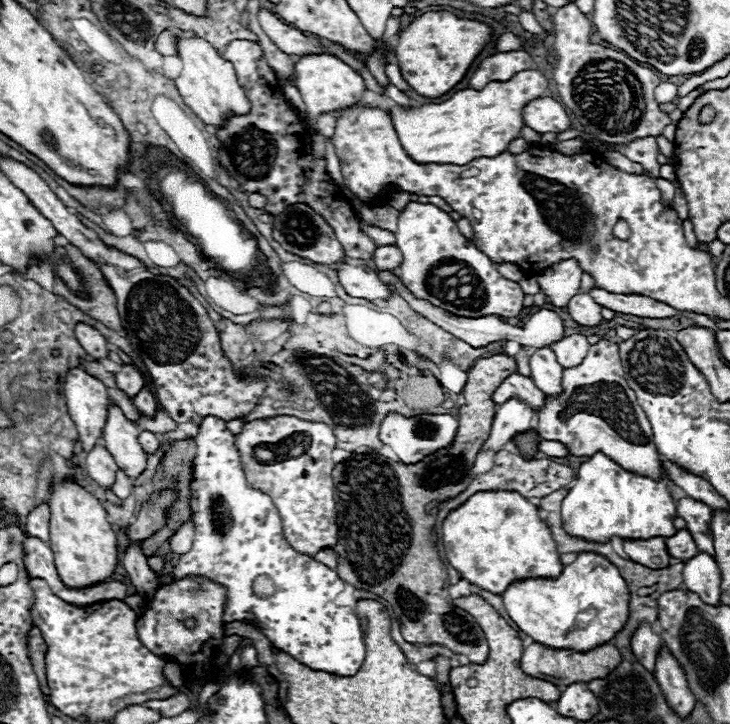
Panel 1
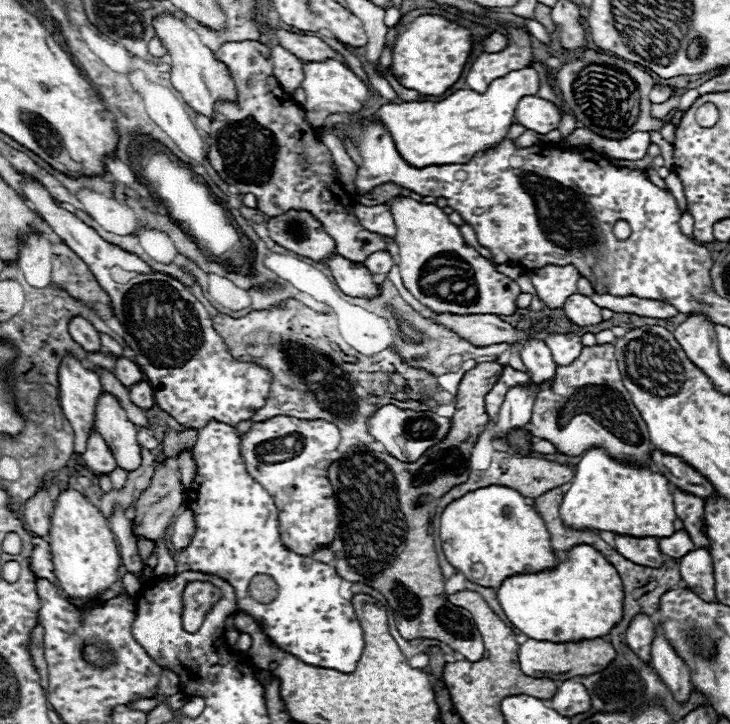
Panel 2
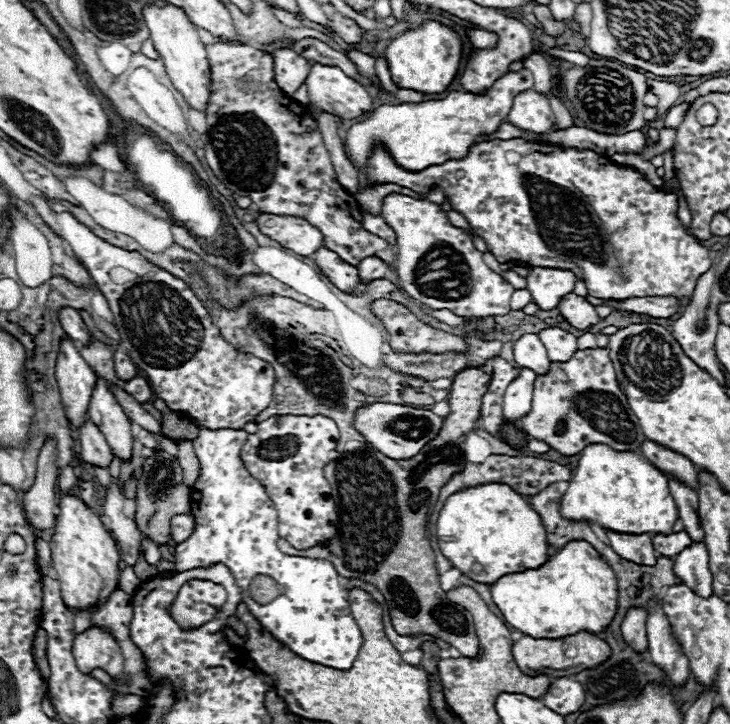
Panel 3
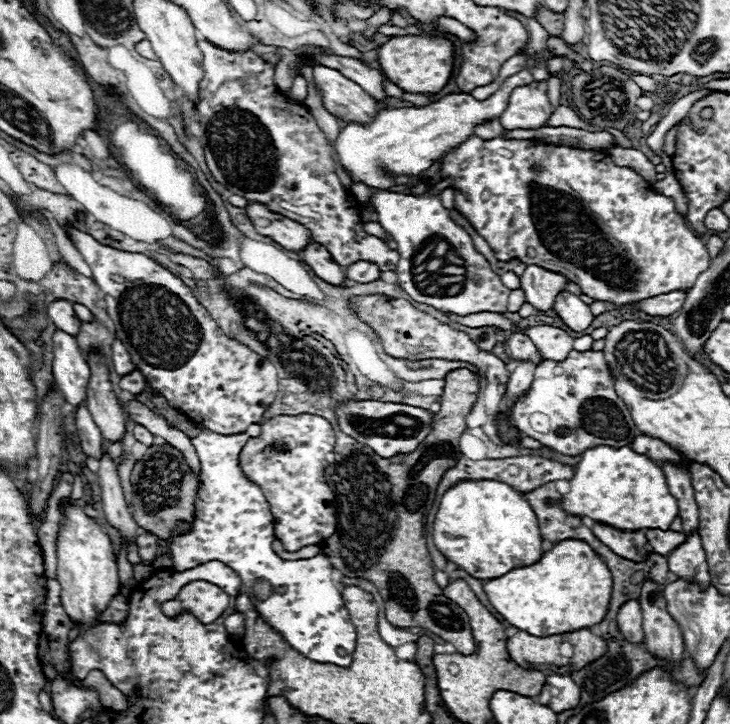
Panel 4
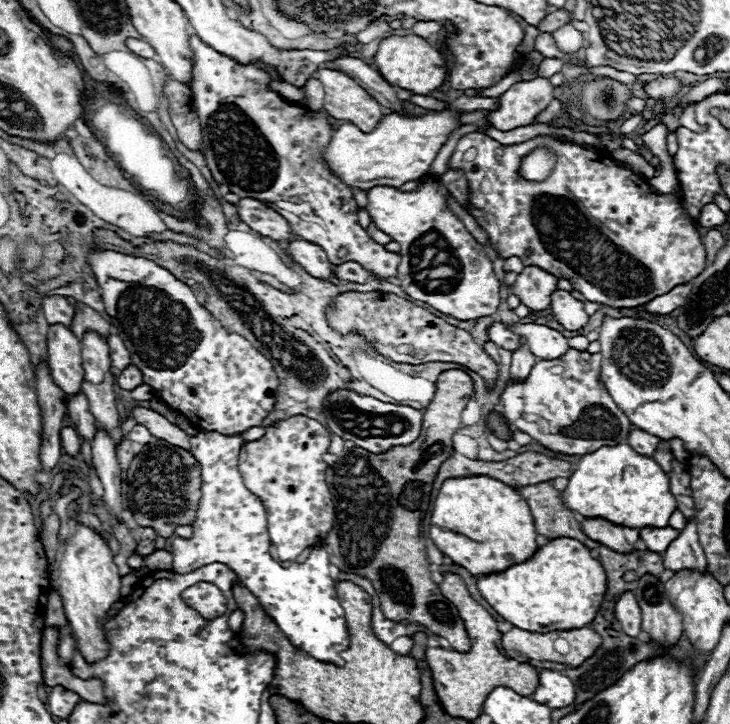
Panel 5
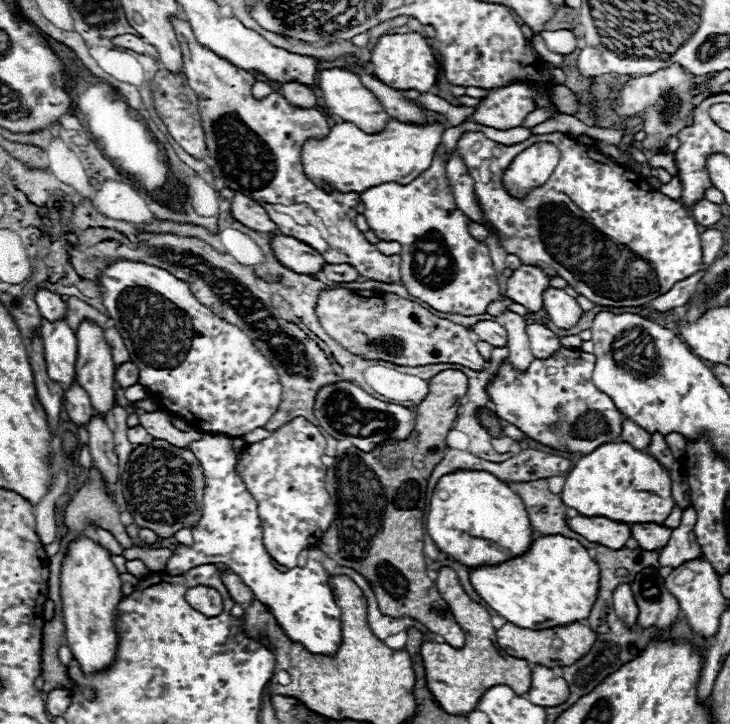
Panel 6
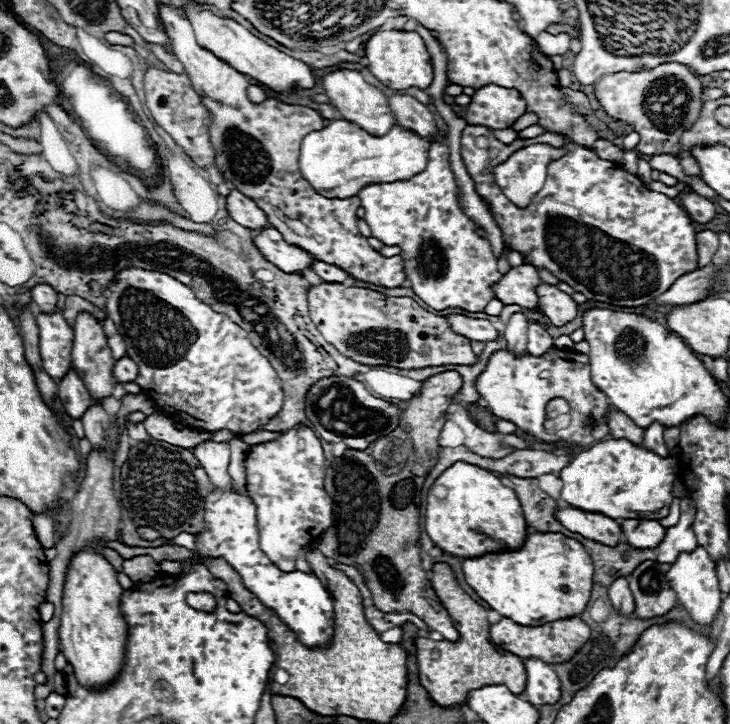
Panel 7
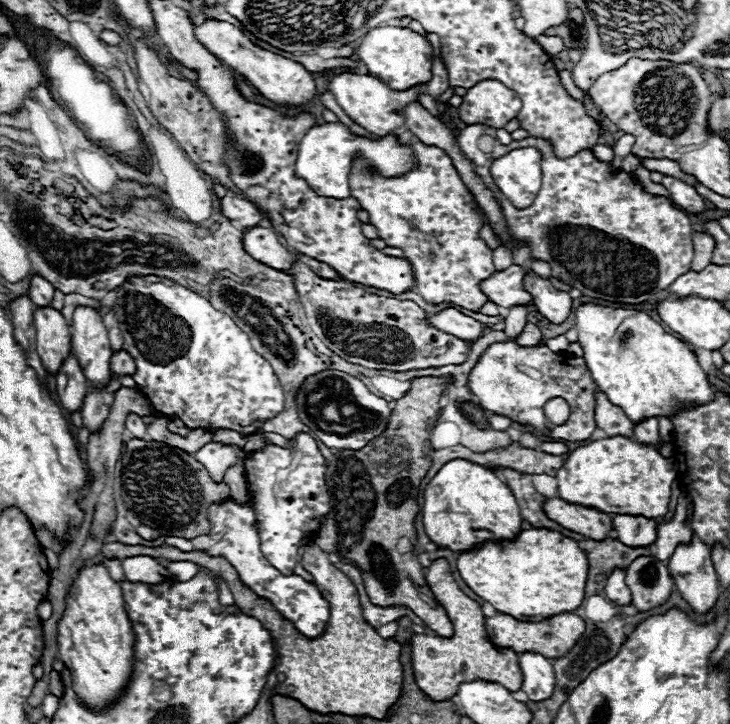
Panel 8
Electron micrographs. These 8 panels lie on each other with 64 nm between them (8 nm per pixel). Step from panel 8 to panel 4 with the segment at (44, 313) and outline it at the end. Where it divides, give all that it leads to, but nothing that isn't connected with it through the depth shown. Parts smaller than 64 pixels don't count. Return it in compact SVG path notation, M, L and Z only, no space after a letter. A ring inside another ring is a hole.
M64 330L52 334L52 378L58 390L64 394L66 402L78 406L86 400L86 386L90 378L90 368L78 348L74 336Z

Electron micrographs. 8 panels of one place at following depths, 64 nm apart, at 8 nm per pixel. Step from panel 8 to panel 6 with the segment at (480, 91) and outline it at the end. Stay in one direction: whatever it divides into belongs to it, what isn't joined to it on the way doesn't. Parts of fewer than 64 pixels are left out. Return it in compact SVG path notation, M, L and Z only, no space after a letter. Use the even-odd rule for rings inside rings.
M512 84L492 88L488 96L480 100L470 116L472 122L482 126L496 126L496 130L508 130L508 126L520 126L522 120L534 110L534 88L526 84Z

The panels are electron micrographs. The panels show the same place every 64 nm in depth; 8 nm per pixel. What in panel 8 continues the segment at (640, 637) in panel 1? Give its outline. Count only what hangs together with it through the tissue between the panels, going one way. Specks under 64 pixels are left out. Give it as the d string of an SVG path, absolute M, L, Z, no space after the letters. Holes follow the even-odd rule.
M614 568L610 572L610 576L606 580L606 586L604 586L604 592L612 602L616 602L620 606L632 602L632 594L630 594L630 588L626 584L626 572L620 570L620 568Z

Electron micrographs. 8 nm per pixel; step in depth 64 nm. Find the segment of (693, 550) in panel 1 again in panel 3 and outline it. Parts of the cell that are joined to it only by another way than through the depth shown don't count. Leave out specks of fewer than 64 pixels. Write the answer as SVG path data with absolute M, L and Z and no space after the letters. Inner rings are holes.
M672 532L672 534L654 534L652 536L652 546L658 554L664 556L676 556L684 546L690 546L690 536L686 532Z

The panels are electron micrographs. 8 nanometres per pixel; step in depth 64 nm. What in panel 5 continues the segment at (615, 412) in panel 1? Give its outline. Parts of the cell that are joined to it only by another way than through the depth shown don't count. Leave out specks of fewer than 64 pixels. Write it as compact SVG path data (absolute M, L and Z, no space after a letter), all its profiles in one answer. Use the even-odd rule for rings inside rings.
M570 348L564 356L556 360L538 360L524 382L508 380L504 384L504 390L500 392L500 402L504 406L502 416L510 424L514 424L514 428L526 432L532 440L562 454L588 454L598 450L600 446L624 444L628 438L628 430L632 430L632 422L616 406L616 402L604 390L604 386L598 384L598 370L600 370L600 354L580 352L574 348Z

